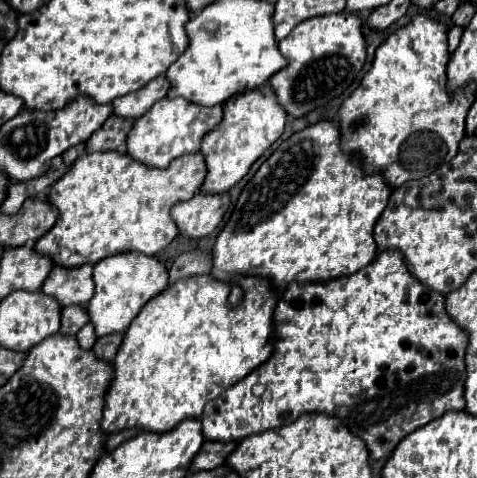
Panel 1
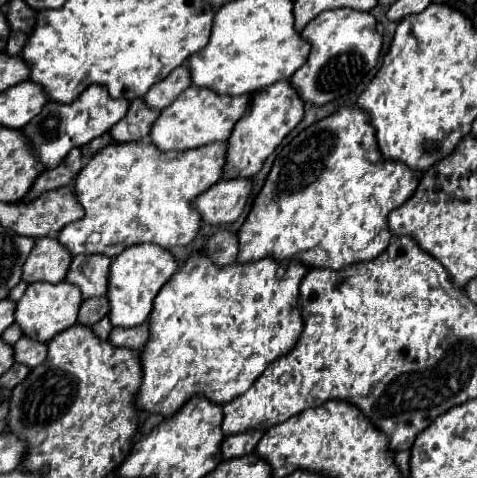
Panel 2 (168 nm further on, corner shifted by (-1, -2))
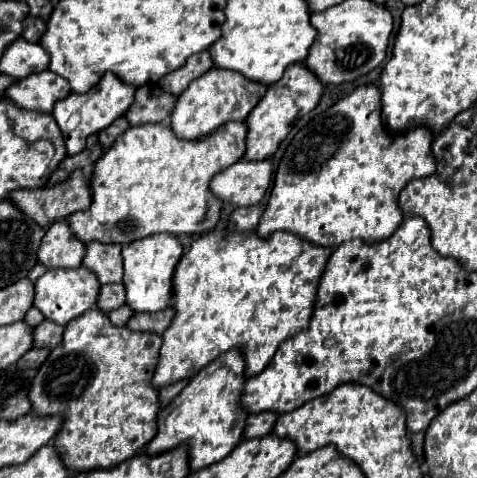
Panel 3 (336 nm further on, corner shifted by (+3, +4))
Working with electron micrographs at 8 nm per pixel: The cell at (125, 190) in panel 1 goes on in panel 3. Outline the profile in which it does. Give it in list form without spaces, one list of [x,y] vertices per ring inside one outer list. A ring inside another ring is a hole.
[[[227,122],[227,124],[223,124],[221,128],[217,128],[215,132],[207,134],[207,136],[203,136],[203,138],[199,138],[199,140],[179,140],[179,138],[175,138],[175,134],[171,132],[169,126],[161,126],[161,124],[143,124],[143,126],[127,128],[127,130],[111,144],[111,148],[95,162],[93,174],[91,174],[91,180],[89,180],[89,188],[91,188],[91,196],[93,196],[93,198],[91,198],[91,206],[89,206],[89,210],[85,210],[85,212],[75,212],[75,214],[71,214],[71,216],[67,218],[67,224],[69,224],[71,232],[73,232],[75,238],[81,240],[83,244],[89,244],[89,242],[97,240],[97,242],[113,242],[113,244],[121,244],[121,246],[127,246],[127,244],[133,242],[133,240],[139,240],[139,238],[145,238],[145,236],[157,234],[157,232],[169,232],[169,234],[175,234],[175,236],[179,236],[179,234],[197,234],[201,222],[205,220],[205,212],[207,212],[207,208],[209,208],[209,196],[211,196],[211,194],[209,194],[209,182],[211,182],[211,178],[213,178],[217,172],[223,172],[225,168],[229,168],[231,164],[235,164],[237,160],[243,158],[243,154],[245,154],[245,132],[247,132],[245,122]]]

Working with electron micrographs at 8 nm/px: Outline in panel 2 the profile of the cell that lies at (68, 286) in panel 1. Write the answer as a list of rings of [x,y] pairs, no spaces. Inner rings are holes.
[[[79,254],[71,262],[67,282],[81,288],[85,298],[107,294],[111,258],[105,254]]]

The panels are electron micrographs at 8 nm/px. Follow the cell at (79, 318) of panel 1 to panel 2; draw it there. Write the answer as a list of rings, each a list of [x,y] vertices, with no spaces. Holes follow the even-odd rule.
[[[107,296],[87,298],[83,302],[81,310],[79,310],[79,322],[85,324],[85,326],[93,326],[107,314],[109,314],[109,300],[107,300]]]

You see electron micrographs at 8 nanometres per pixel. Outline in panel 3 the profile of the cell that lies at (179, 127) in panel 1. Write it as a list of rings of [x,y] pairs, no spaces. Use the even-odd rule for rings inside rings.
[[[211,68],[211,72],[195,78],[195,82],[187,86],[187,92],[177,96],[171,110],[171,130],[181,140],[195,140],[227,122],[243,122],[265,92],[267,86],[249,82],[239,72]]]

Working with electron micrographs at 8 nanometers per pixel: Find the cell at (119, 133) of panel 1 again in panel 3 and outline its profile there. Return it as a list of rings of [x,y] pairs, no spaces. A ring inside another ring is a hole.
[[[147,84],[135,92],[135,102],[127,110],[125,118],[131,126],[167,122],[173,104],[175,98],[167,94],[159,84]]]

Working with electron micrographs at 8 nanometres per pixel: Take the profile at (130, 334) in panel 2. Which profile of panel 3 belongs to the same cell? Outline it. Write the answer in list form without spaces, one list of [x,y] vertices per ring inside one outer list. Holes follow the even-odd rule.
[[[171,308],[159,310],[159,320],[157,320],[157,312],[143,312],[143,314],[133,314],[127,322],[129,330],[139,330],[139,332],[155,332],[161,334],[169,322],[171,322]]]

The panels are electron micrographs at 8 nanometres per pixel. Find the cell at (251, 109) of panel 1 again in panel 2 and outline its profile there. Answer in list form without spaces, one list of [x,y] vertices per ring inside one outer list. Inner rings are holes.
[[[275,82],[275,86],[269,86],[263,92],[257,92],[253,96],[253,102],[247,110],[247,114],[237,122],[229,142],[227,142],[227,164],[225,164],[225,178],[231,178],[229,170],[233,164],[233,176],[251,178],[255,176],[267,156],[281,144],[281,140],[301,122],[305,114],[305,102],[299,98],[297,90],[291,86],[291,82]]]

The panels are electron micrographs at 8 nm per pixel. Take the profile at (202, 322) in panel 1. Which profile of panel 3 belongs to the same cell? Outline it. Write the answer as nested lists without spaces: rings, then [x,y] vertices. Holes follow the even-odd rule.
[[[211,230],[197,238],[191,244],[189,252],[185,252],[179,260],[173,274],[171,308],[175,310],[175,316],[169,328],[163,332],[163,346],[153,372],[153,386],[161,388],[167,384],[189,380],[217,356],[235,348],[243,354],[245,378],[263,372],[279,344],[295,336],[299,330],[307,328],[319,278],[329,256],[329,248],[313,246],[289,232],[275,232],[263,240],[255,232],[227,234]]]

